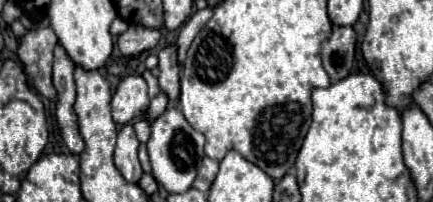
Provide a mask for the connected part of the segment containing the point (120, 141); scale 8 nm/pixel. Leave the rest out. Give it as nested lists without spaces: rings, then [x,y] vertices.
[[[127,123],[119,129],[117,133],[117,147],[115,147],[115,167],[121,171],[121,175],[129,183],[137,183],[139,177],[143,175],[143,169],[137,159],[137,149],[139,141],[133,131],[133,125]]]

